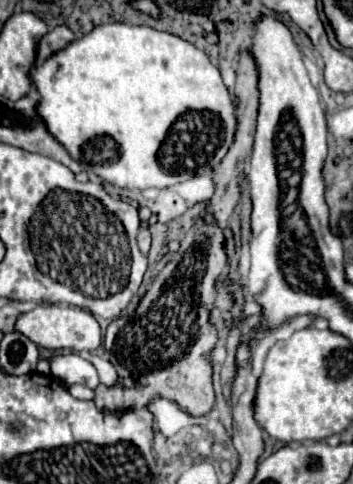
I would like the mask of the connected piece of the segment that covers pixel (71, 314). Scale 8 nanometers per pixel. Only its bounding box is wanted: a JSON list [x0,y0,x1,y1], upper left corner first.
[16,304,102,352]

